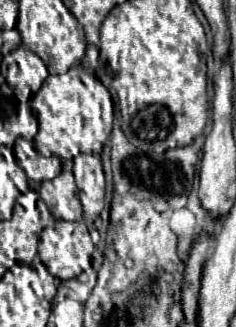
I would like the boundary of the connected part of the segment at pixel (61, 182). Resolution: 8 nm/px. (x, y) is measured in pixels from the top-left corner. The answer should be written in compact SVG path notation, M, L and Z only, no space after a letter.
M60 172L54 180L42 182L40 198L56 220L82 220L82 204L72 172Z

